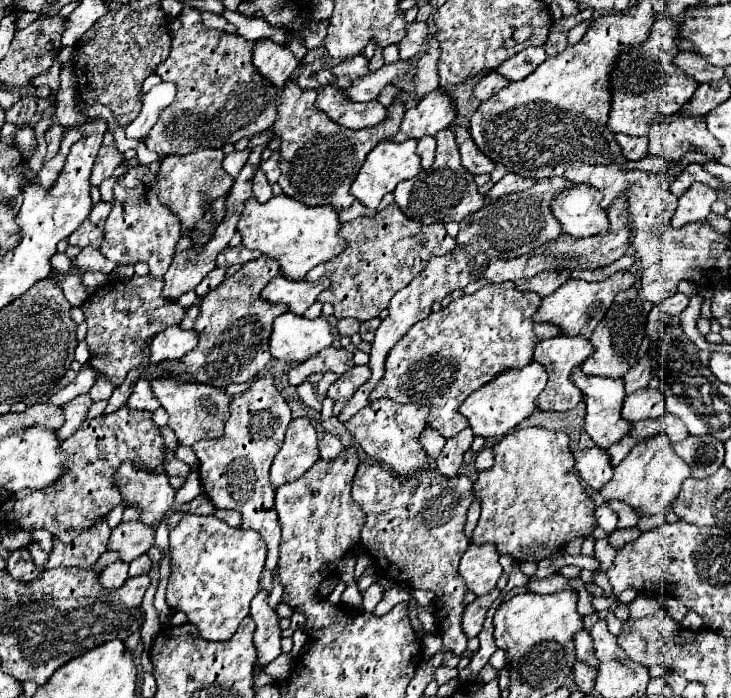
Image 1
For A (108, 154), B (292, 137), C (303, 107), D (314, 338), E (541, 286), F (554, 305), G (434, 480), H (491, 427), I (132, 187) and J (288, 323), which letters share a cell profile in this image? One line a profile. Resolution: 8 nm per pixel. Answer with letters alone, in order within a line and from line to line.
A
B C
D J
E
F
G
H
I

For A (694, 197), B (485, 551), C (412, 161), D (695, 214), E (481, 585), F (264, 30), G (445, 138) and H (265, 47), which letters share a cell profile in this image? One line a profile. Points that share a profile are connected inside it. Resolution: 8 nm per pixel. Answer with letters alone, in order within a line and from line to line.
A D
B E
C
F
G
H

